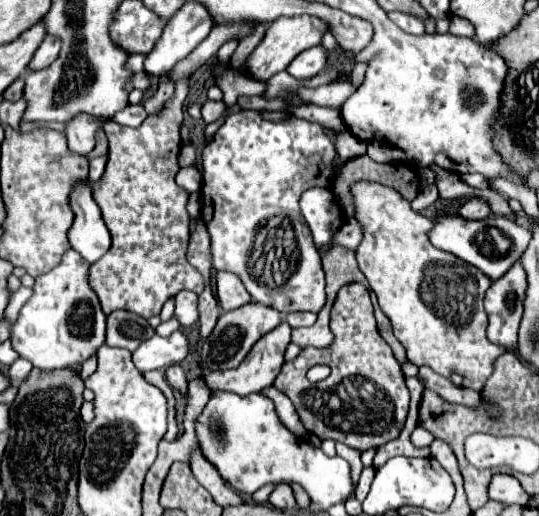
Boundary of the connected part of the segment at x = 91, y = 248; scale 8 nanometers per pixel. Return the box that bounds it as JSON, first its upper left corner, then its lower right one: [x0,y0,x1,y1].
[68,184,110,264]

